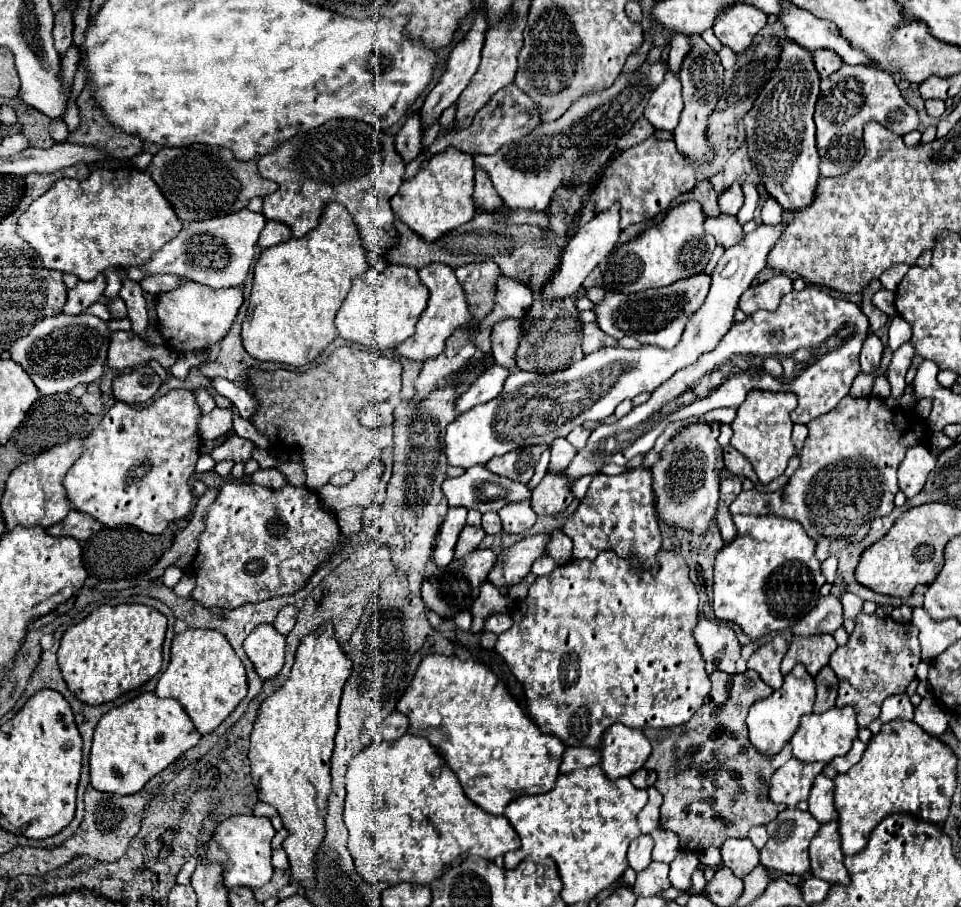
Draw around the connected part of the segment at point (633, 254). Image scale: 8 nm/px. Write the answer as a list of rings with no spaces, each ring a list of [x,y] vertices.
[[[681,202],[667,212],[665,220],[645,230],[639,238],[619,246],[605,260],[605,288],[615,292],[639,292],[645,288],[669,286],[681,278],[701,274],[707,266],[713,250],[715,238],[703,230],[705,214],[699,202]]]

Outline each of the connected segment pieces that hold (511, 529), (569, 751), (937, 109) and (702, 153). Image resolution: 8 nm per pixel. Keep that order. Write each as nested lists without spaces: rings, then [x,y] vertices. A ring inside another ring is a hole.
[[[529,500],[505,504],[499,510],[499,516],[501,516],[501,522],[503,522],[503,530],[507,534],[521,534],[521,532],[529,530],[537,520],[537,514],[533,512]]]
[[[567,746],[563,752],[563,760],[561,760],[561,774],[569,774],[573,770],[579,768],[591,768],[595,764],[599,764],[599,752],[589,750],[589,748],[571,748]]]
[[[925,100],[925,110],[933,118],[941,118],[945,114],[945,102],[943,100]]]
[[[693,36],[693,48],[689,52],[689,56],[683,62],[679,80],[683,84],[683,102],[685,102],[685,110],[681,114],[681,122],[673,132],[673,140],[677,144],[679,154],[687,156],[691,162],[697,164],[707,164],[713,160],[715,152],[707,142],[707,120],[711,116],[711,112],[717,108],[717,102],[723,94],[723,66],[719,62],[719,56],[705,44],[705,40],[701,36]]]

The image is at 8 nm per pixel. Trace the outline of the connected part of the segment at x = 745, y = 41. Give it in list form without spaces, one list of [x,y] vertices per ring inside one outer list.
[[[735,4],[733,8],[727,8],[727,12],[721,12],[713,32],[723,42],[723,46],[729,46],[735,54],[741,54],[751,46],[753,38],[765,24],[765,12],[749,4]]]

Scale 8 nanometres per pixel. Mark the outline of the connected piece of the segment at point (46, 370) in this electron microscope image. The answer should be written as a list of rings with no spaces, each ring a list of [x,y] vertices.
[[[57,314],[41,320],[25,338],[11,346],[11,358],[25,368],[39,394],[51,396],[69,392],[77,384],[89,384],[101,378],[109,348],[109,328],[91,314]]]

